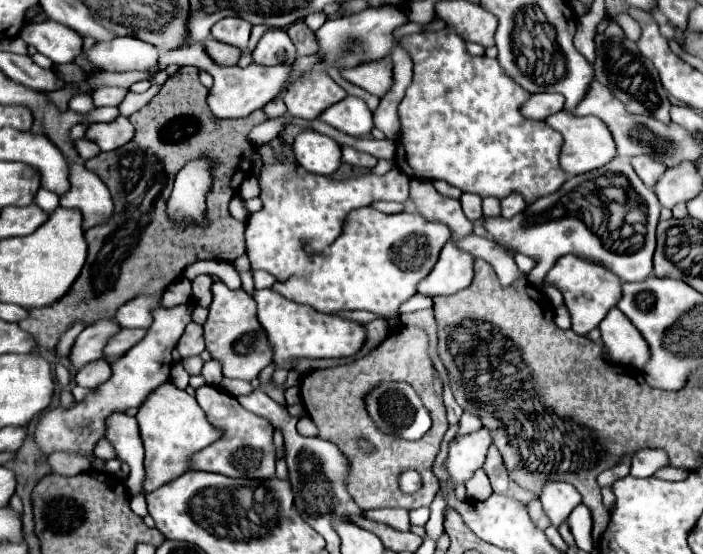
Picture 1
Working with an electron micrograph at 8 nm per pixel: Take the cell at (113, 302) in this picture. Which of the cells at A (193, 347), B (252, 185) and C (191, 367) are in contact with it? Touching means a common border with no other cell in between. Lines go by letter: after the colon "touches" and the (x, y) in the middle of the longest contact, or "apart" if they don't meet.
A: apart
B: touches (242, 182)
C: apart

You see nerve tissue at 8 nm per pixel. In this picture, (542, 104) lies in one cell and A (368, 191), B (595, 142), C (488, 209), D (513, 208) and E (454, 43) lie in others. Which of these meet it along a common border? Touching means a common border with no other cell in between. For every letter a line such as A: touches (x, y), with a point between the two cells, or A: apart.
A: apart
B: touches (553, 113)
C: apart
D: apart
E: touches (527, 117)

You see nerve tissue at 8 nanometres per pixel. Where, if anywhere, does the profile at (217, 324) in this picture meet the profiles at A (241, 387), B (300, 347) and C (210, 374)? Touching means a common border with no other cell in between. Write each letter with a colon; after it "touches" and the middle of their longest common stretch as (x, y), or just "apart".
A: touches (236, 379)
B: touches (262, 328)
C: touches (220, 364)

